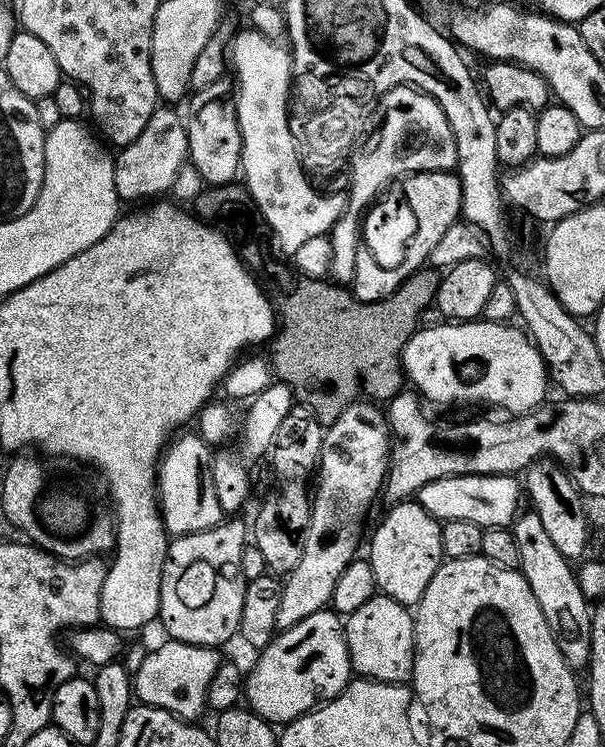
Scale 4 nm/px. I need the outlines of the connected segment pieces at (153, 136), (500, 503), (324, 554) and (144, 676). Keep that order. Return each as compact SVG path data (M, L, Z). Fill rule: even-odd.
M158 106L142 134L125 145L115 157L114 182L117 194L123 201L146 198L166 192L176 180L177 170L187 161L187 125L170 106Z
M515 475L451 476L422 486L418 502L438 521L466 518L466 522L478 522L485 529L511 525L521 507L520 496L522 500L522 484Z
M357 402L346 406L346 410L342 410L342 414L338 414L338 418L327 425L324 430L324 441L320 447L320 458L318 461L318 476L320 472L320 481L315 481L314 495L311 497L312 502L312 517L310 518L310 530L306 534L306 550L302 550L302 562L298 562L298 566L294 566L294 570L287 573L286 579L282 584L282 603L278 605L278 622L277 629L283 630L294 626L298 622L302 622L302 618L310 618L310 614L315 612L323 612L331 605L332 595L334 594L334 585L338 582L338 578L342 578L342 574L348 569L349 564L357 559L358 552L356 547L360 544L360 535L364 532L364 515L372 508L372 503L375 502L376 496L381 495L384 487L384 481L388 479L388 461L390 459L390 429L383 411L380 412L375 403L372 402Z
M165 639L165 644L160 644L154 650L149 651L140 667L134 674L134 696L139 703L149 704L151 708L161 708L172 712L182 720L189 722L199 721L199 716L206 712L208 703L208 687L214 678L214 674L220 669L222 657L216 648L207 648L201 644L187 644L181 640Z

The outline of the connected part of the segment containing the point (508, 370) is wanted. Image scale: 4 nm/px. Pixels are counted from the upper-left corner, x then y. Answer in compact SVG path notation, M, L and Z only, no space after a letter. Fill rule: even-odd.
M483 318L440 323L444 324L421 327L404 347L404 375L427 403L429 400L444 408L451 404L493 404L496 408L505 408L508 414L531 412L545 403L544 395L550 389L548 365L523 327L512 328L511 323L499 324Z

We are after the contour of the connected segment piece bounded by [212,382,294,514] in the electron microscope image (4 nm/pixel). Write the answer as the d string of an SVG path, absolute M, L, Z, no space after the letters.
M274 382L266 390L251 397L247 405L248 413L242 416L242 435L239 437L240 449L237 452L220 450L212 458L212 481L214 494L218 494L221 513L236 514L240 507L248 500L252 492L252 476L248 473L248 464L252 464L260 455L271 449L274 438L278 434L278 426L282 426L282 418L292 409L294 397L292 391L282 383Z

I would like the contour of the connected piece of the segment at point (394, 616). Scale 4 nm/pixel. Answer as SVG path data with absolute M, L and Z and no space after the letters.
M383 594L372 596L346 617L344 637L352 670L357 677L391 684L411 681L416 653L416 622L405 605Z

